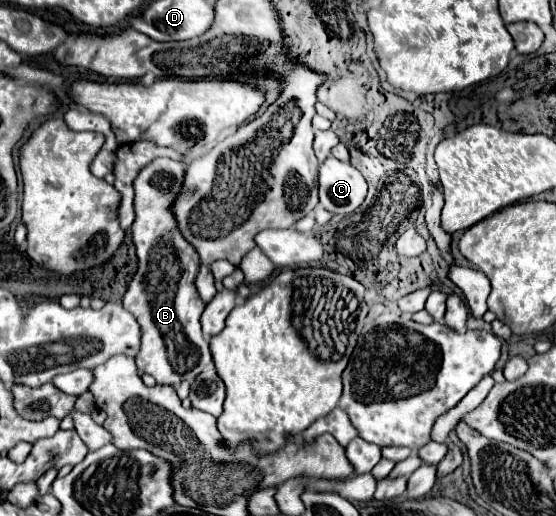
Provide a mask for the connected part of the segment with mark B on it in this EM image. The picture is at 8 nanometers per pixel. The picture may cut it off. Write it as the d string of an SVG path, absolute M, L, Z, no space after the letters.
M158 157L134 179L136 219L132 239L138 253L138 273L122 299L122 305L136 317L142 331L140 353L136 355L138 371L168 385L192 381L212 361L198 321L206 307L194 285L200 257L180 233L172 213L172 205L184 183L184 173L186 167L182 161Z

